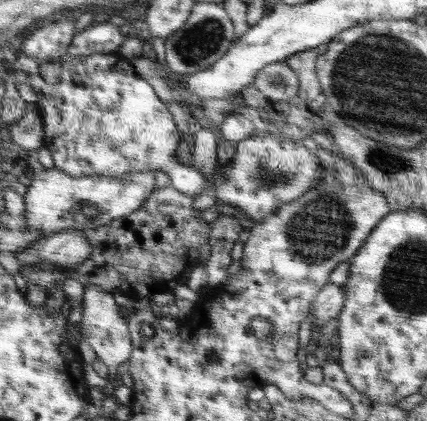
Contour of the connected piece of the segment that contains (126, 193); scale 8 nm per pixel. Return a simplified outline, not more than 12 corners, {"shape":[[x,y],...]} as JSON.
{"shape":[[157,172],[34,176],[27,228],[94,230],[131,215]]}

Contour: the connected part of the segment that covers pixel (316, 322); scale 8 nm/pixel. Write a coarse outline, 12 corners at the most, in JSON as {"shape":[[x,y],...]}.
{"shape":[[326,283],[311,307],[319,330],[337,318],[346,301],[344,289]]}

